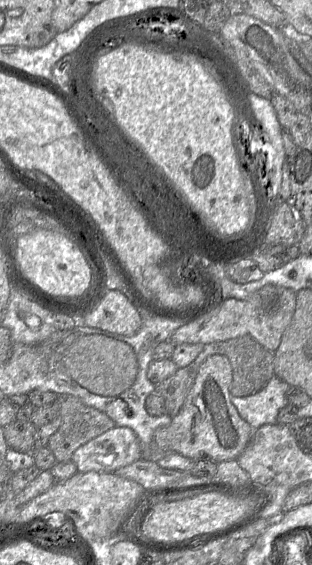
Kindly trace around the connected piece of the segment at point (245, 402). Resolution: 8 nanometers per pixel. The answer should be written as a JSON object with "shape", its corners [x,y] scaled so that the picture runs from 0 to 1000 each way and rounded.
{"shape":[[[878,664],[817,697],[788,703],[740,699],[740,712],[766,735],[821,761],[849,750],[888,749],[891,729],[926,715],[917,704],[926,685],[923,678]]]}

